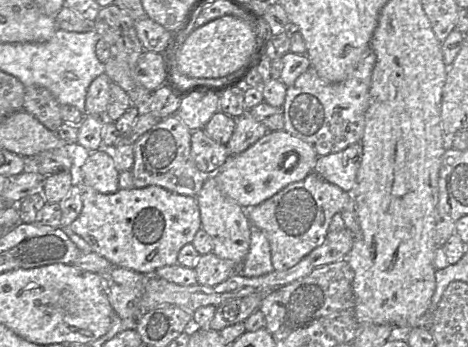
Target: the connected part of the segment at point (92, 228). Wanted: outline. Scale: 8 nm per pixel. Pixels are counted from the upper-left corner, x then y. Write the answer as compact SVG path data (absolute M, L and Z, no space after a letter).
M77 176L76 183L81 189L82 210L68 228L114 267L153 275L160 267L177 264L180 249L191 243L201 228L196 197L180 195L157 185L104 194L84 184Z

